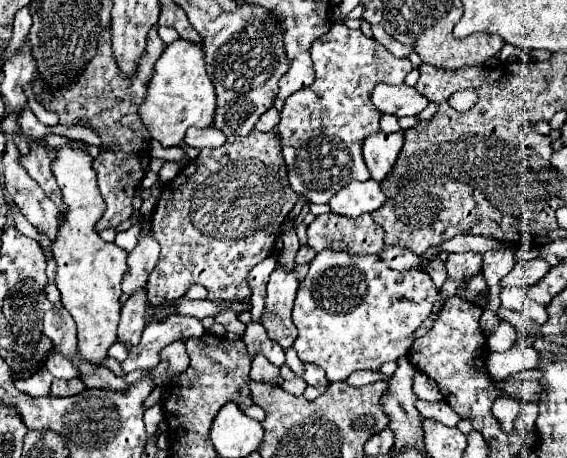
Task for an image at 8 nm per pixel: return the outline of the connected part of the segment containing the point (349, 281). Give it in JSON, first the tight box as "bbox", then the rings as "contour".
{"bbox":[293,251,437,381],"contour":[[[321,251],[309,265],[309,275],[297,291],[293,323],[299,329],[299,337],[295,341],[295,351],[303,363],[315,363],[325,369],[329,381],[345,381],[353,371],[359,369],[377,371],[383,363],[397,361],[399,357],[407,355],[413,343],[413,333],[433,311],[437,293],[437,287],[423,269],[395,271],[375,255],[353,257],[345,255],[343,251]]]}

